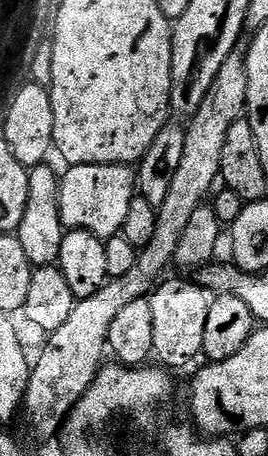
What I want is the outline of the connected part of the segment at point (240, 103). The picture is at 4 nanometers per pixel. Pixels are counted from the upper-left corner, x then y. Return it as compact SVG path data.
M236 49L229 53L221 71L217 73L211 93L194 116L186 124L185 150L181 156L181 166L173 177L173 186L168 196L159 206L157 233L148 247L139 251L139 262L125 273L125 277L112 279L93 297L85 297L76 302L69 321L61 329L50 332L47 348L34 360L27 395L23 398L23 407L31 427L43 435L58 436L71 410L79 404L79 399L93 385L109 355L109 331L117 315L133 301L150 296L153 288L164 278L163 270L175 263L177 245L185 237L185 228L197 209L208 202L209 196L216 190L215 182L220 182L221 159L226 137L233 123L244 118L249 97L249 77L245 66L245 55Z

